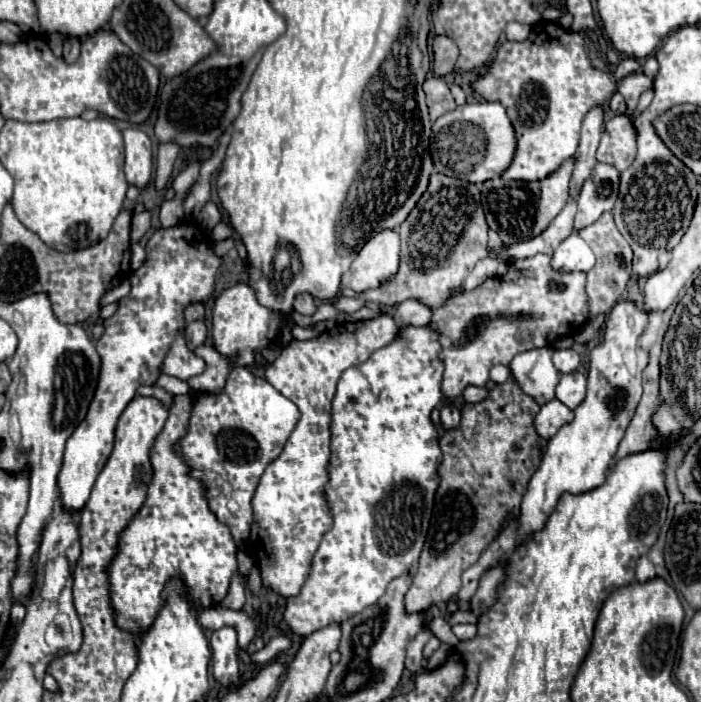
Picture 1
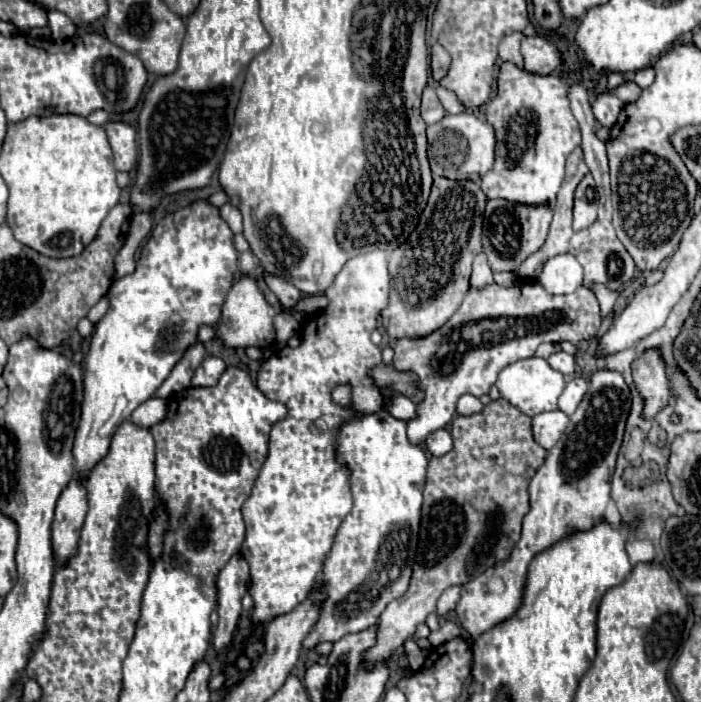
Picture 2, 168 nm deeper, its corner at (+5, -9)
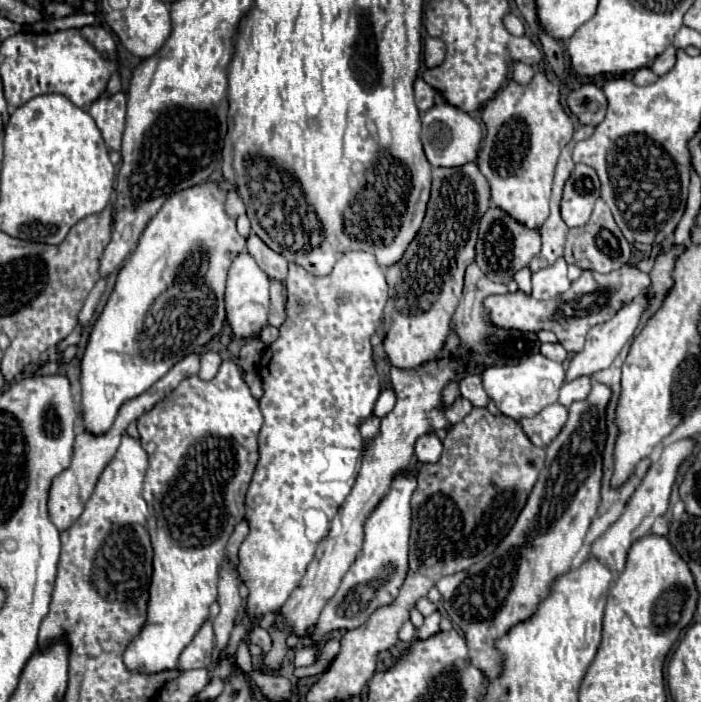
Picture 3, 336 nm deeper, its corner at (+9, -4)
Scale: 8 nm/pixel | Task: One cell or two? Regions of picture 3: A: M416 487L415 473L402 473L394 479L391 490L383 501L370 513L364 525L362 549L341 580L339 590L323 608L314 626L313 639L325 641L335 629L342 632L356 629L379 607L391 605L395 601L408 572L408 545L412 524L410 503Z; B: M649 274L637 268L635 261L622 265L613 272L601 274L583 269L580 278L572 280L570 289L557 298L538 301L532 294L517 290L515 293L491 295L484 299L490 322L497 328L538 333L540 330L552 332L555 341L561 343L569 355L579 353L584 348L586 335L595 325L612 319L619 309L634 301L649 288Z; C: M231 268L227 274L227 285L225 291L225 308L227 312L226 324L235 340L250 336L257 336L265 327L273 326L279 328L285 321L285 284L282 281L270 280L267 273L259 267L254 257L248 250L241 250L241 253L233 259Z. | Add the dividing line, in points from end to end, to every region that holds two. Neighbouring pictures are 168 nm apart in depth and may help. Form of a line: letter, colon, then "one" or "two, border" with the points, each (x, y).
A: one
B: one
C: two, border (270, 280), (269, 303), (268, 325)

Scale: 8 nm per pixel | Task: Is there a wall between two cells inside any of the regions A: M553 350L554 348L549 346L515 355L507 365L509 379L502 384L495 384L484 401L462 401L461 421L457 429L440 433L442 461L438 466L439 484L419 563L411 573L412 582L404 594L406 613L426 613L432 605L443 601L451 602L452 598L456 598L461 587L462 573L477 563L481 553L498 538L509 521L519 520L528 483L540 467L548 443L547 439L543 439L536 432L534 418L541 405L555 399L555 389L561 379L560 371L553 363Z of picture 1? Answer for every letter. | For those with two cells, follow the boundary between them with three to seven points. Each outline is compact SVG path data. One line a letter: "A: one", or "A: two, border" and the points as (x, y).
A: two, border (511, 375), (519, 388), (540, 405)

